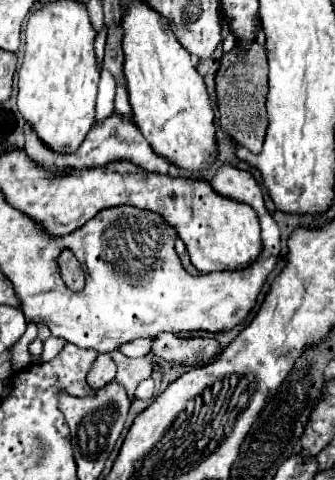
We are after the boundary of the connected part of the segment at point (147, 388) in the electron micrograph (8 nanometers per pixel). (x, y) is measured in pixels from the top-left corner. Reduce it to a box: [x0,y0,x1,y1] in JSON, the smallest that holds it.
[135,379,155,401]

